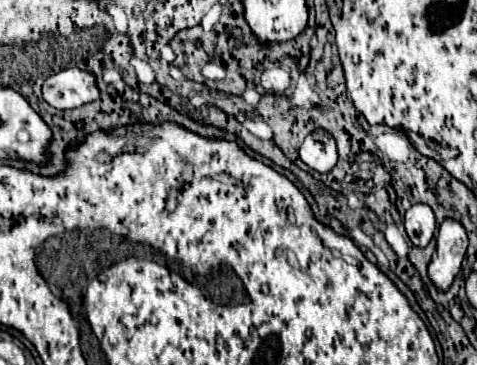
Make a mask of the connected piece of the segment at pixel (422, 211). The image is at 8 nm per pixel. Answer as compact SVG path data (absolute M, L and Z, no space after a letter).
M417 203L405 213L405 231L415 247L427 247L437 229L435 215L429 205Z

